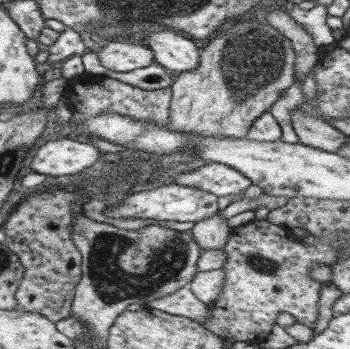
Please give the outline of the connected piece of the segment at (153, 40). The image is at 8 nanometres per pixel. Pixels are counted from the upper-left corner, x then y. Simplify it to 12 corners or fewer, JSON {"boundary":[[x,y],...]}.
{"boundary":[[176,31],[144,32],[153,62],[173,75],[198,65],[199,49]]}

